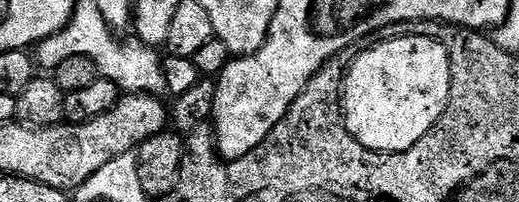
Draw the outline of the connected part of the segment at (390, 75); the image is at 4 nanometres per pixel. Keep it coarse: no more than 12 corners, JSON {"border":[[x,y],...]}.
{"border":[[409,33],[346,72],[346,128],[407,151],[447,111],[451,55]]}

